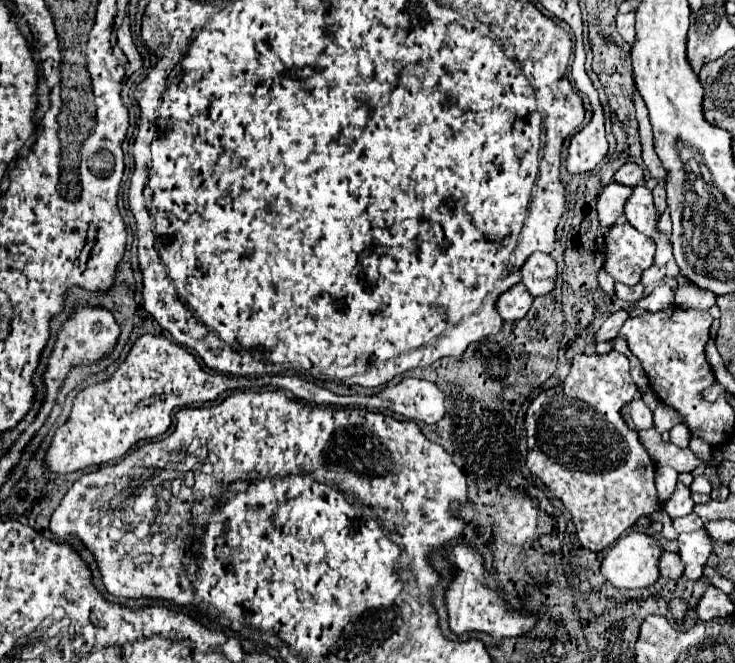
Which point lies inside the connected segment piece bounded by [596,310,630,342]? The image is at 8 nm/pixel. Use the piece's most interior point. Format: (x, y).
(610, 328)

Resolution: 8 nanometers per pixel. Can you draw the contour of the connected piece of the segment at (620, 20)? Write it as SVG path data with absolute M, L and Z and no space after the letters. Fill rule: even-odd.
M628 12L628 14L618 14L616 16L616 26L618 26L618 34L628 42L628 44L632 44L634 42L634 36L636 36L636 32L634 32L634 20L636 18L636 14L634 12Z

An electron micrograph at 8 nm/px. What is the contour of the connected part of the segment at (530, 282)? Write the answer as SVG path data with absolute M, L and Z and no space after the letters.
M534 252L522 266L522 282L532 292L532 296L542 296L554 290L558 266L550 254Z

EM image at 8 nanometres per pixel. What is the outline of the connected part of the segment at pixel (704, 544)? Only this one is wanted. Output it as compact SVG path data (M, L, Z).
M698 530L692 534L680 534L678 536L680 546L680 558L686 564L684 576L690 580L698 580L702 576L702 570L706 566L706 560L712 552L712 540L706 530Z

